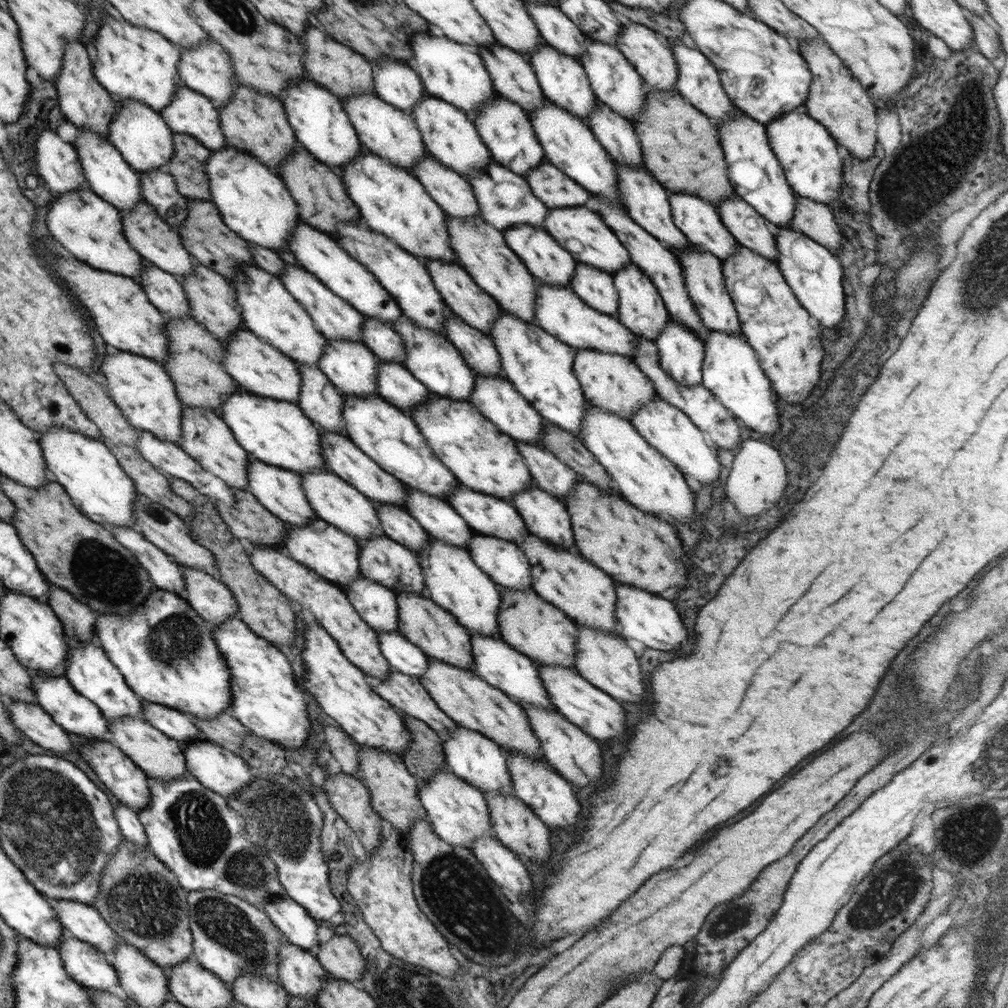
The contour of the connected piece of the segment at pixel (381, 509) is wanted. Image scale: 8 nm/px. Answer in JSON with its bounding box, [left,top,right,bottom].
[374,503,430,554]

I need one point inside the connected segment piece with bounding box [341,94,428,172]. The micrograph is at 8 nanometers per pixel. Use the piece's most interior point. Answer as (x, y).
(383, 129)

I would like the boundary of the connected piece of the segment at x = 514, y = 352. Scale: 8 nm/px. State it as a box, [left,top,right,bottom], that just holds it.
[489,308,587,440]

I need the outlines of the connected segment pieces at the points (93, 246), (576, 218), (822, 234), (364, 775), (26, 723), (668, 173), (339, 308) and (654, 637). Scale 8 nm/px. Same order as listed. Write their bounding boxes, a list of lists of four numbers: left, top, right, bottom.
[[46,188,144,280],[544,204,632,274],[791,195,843,254],[358,746,428,834],[6,698,70,753],[632,88,737,206],[279,263,365,343],[615,582,688,650]]

